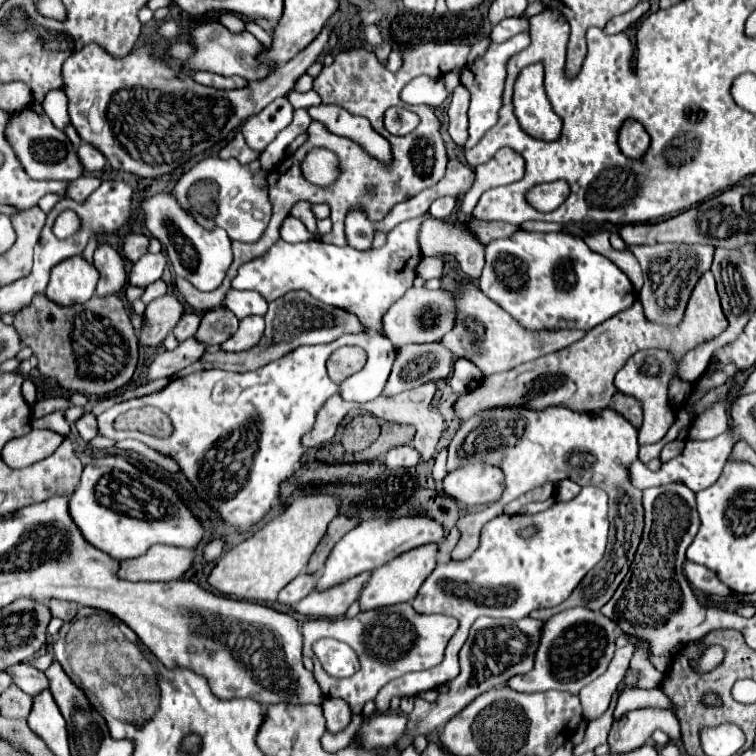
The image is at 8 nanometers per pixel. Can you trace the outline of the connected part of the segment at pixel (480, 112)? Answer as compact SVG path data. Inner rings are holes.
M528 32L518 33L512 39L496 45L490 43L488 51L476 59L474 63L468 63L462 73L460 73L460 83L470 91L470 109L468 109L468 119L470 119L470 139L466 141L464 149L472 149L482 135L496 123L498 119L498 111L500 111L500 103L502 103L502 91L504 91L504 79L506 79L506 61L512 57L512 53L522 51L524 47L528 47L530 43L530 35Z

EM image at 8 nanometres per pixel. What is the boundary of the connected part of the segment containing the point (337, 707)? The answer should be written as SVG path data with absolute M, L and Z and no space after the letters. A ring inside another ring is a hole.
M326 697L322 703L322 711L324 711L324 719L326 719L326 731L328 733L338 733L342 729L346 729L352 721L352 711L348 701L344 699L332 699Z

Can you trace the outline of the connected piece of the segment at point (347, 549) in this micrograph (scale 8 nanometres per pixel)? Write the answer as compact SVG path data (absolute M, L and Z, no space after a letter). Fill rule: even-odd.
M404 517L404 519L368 519L348 531L330 551L324 571L316 583L316 591L328 591L346 579L352 579L364 571L376 569L376 559L388 559L392 543L438 543L444 537L444 529L438 521L428 517Z

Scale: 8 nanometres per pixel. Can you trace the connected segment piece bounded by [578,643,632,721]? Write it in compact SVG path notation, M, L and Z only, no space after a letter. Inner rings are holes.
M632 643L616 649L608 671L580 691L578 697L580 697L580 703L582 703L584 719L588 719L588 721L598 719L608 709L612 695L616 693L620 681L624 679L624 675L628 671L630 659L632 659Z

